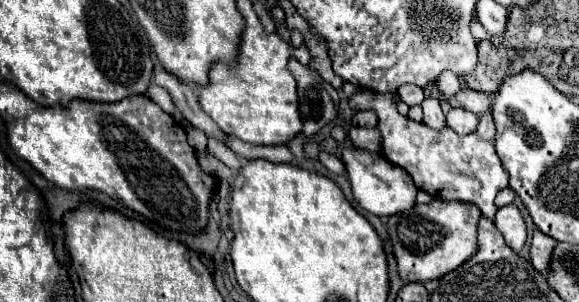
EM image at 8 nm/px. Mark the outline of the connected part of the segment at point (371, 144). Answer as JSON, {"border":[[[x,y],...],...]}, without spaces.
{"border":[[[351,126],[347,134],[355,148],[363,148],[369,152],[379,152],[379,148],[381,148],[381,134],[375,128]]]}

